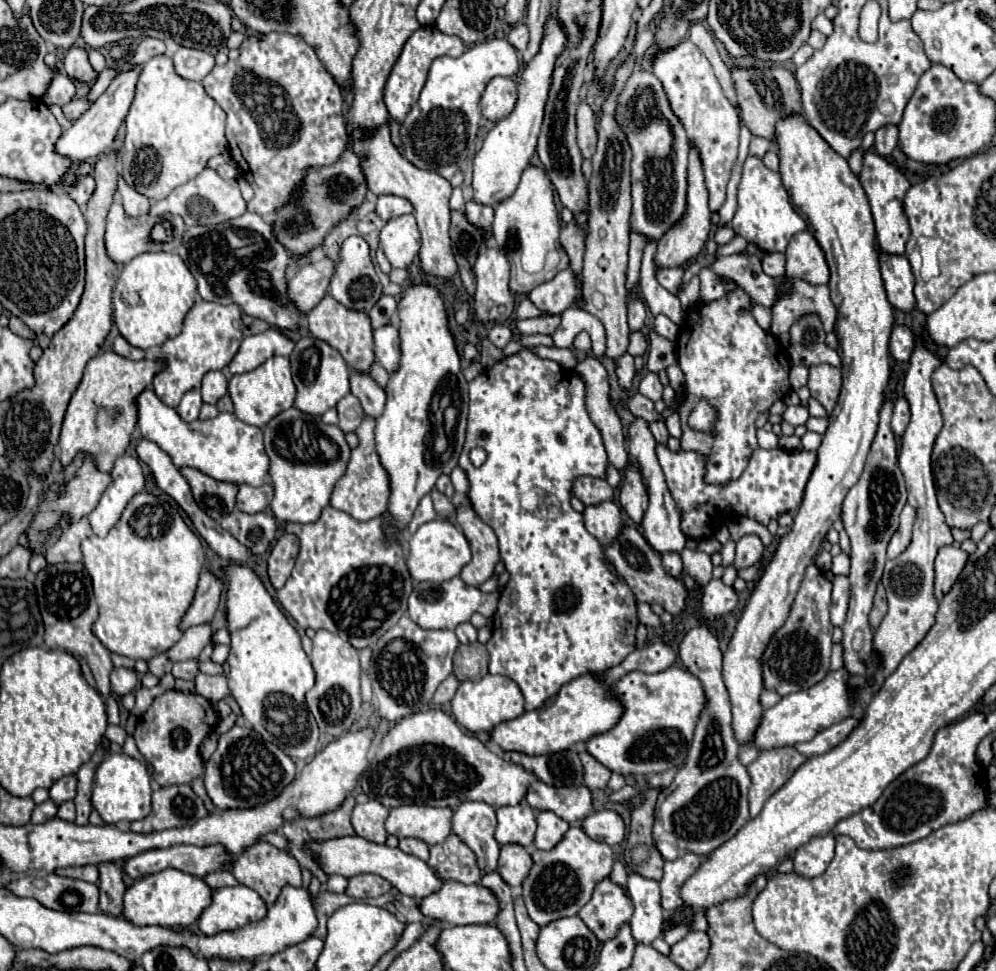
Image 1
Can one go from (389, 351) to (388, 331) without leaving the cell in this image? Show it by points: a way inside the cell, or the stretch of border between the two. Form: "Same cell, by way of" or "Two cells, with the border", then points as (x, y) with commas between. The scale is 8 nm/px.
Same cell, by way of (386, 341)

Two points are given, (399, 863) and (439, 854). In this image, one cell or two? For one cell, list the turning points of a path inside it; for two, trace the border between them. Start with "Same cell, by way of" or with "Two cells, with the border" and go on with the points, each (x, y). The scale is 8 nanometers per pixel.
Two cells, with the border (427, 861), (427, 863), (434, 870), (436, 870), (436, 872), (445, 881)

